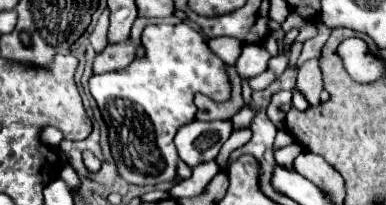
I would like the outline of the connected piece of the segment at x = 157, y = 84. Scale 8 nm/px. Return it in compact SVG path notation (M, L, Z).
M186 21L178 25L166 25L166 23L148 25L142 31L142 43L146 47L144 59L134 59L128 67L118 71L92 75L88 85L92 97L98 103L102 119L108 125L110 155L122 179L132 185L156 185L162 181L174 181L178 177L176 165L180 157L174 147L174 135L180 125L190 123L194 119L196 115L194 95L202 93L214 101L226 101L230 97L230 83L226 77L224 61L218 59L208 49L204 35L192 29L192 25Z

